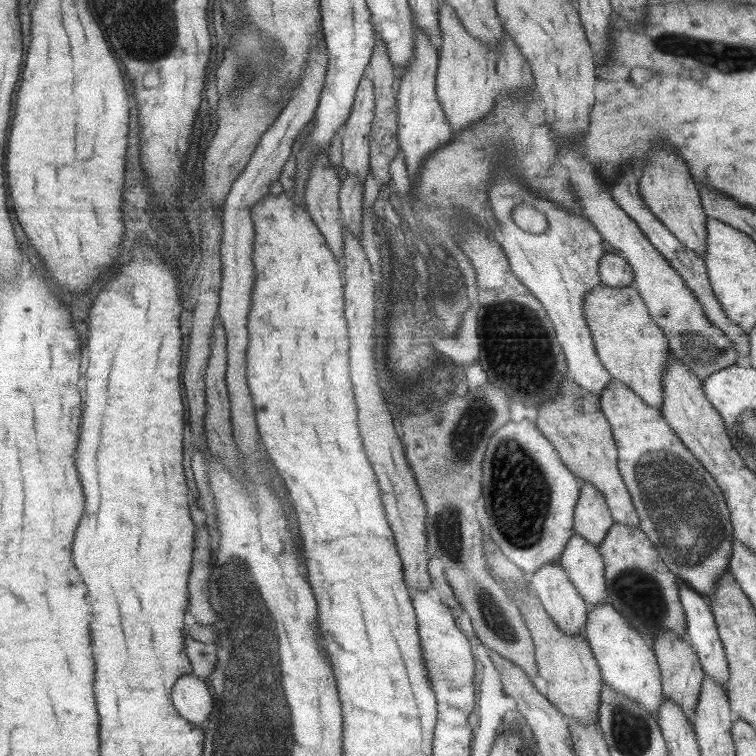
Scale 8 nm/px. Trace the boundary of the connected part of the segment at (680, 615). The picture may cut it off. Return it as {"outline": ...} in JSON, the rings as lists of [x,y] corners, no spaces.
{"outline":[[[614,522],[602,544],[598,546],[605,564],[608,602],[640,632],[646,644],[652,646],[658,632],[672,630],[686,638],[686,613],[678,596],[678,577],[658,554],[652,541],[639,526]]]}

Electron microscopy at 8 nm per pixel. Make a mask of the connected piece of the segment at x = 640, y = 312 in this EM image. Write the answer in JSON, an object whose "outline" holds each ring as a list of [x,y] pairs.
{"outline":[[[601,282],[584,296],[582,307],[604,368],[608,369],[613,379],[640,396],[648,407],[661,412],[664,403],[662,375],[666,372],[668,350],[671,348],[663,330],[650,316],[637,288],[634,285],[614,288]]]}

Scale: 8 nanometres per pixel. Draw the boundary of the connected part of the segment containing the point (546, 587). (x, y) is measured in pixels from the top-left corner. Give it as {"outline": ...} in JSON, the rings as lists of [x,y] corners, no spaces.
{"outline":[[[548,562],[529,575],[529,586],[540,598],[544,610],[554,620],[554,624],[568,636],[583,636],[588,616],[588,605],[572,582],[560,562]]]}

